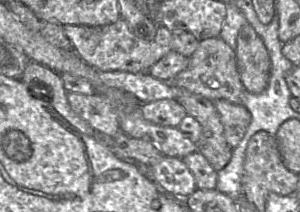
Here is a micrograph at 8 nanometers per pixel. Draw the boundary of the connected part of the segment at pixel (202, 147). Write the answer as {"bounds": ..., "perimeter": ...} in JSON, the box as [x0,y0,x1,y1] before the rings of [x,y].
{"bounds":[177,89,232,172],"perimeter":[[[181,89],[177,101],[184,107],[187,115],[201,125],[202,135],[197,143],[197,150],[219,172],[229,163],[232,148],[225,139],[224,127],[214,102],[184,89]]]}

